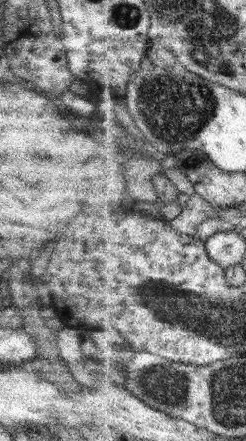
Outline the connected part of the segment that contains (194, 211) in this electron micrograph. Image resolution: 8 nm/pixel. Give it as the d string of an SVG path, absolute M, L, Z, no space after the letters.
M196 191L187 201L187 206L170 224L179 232L197 237L196 231L200 223L210 217L216 217L218 211L203 199Z

